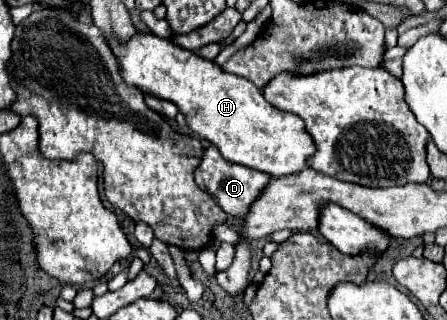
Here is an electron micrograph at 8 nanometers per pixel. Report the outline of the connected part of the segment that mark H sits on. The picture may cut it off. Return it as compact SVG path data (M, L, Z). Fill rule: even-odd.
M138 32L134 40L128 40L126 44L110 40L110 48L130 86L174 102L192 132L214 144L226 160L266 172L274 178L298 174L308 168L316 144L306 132L302 120L294 114L272 108L262 96L262 90L258 90L250 80L222 72L214 62L154 34Z

